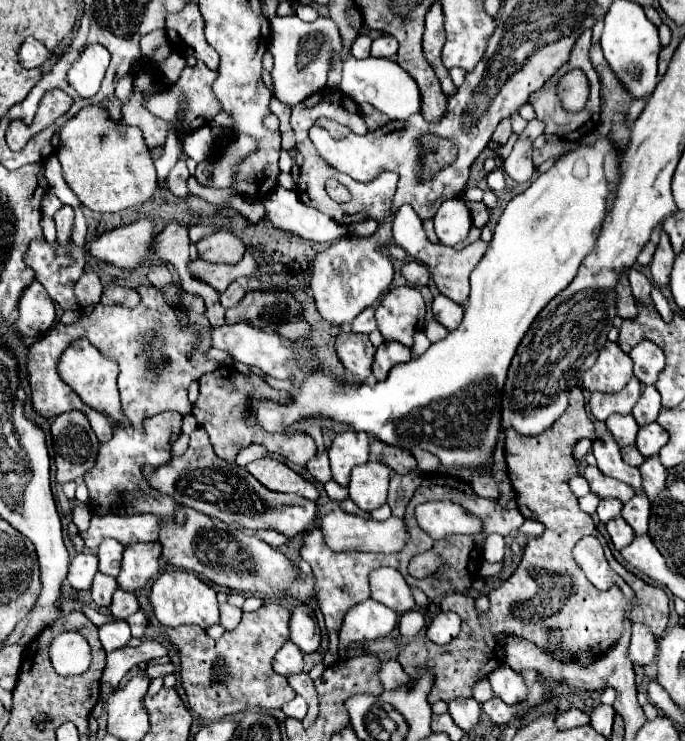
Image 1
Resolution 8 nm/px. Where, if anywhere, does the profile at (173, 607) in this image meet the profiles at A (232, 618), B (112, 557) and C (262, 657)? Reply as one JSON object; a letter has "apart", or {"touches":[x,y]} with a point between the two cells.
{"A":{"touches":[218,614]},"B":"apart","C":{"touches":[185,624]}}

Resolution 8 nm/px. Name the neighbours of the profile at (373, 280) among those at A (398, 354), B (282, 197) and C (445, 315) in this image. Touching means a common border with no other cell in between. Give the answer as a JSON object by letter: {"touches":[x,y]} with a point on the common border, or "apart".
{"A":"apart","B":{"touches":[340,237]},"C":"apart"}

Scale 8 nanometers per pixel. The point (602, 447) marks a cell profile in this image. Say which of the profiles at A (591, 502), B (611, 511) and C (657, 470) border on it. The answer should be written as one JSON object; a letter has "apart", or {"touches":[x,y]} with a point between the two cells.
{"A":"apart","B":"apart","C":{"touches":[641,478]}}

